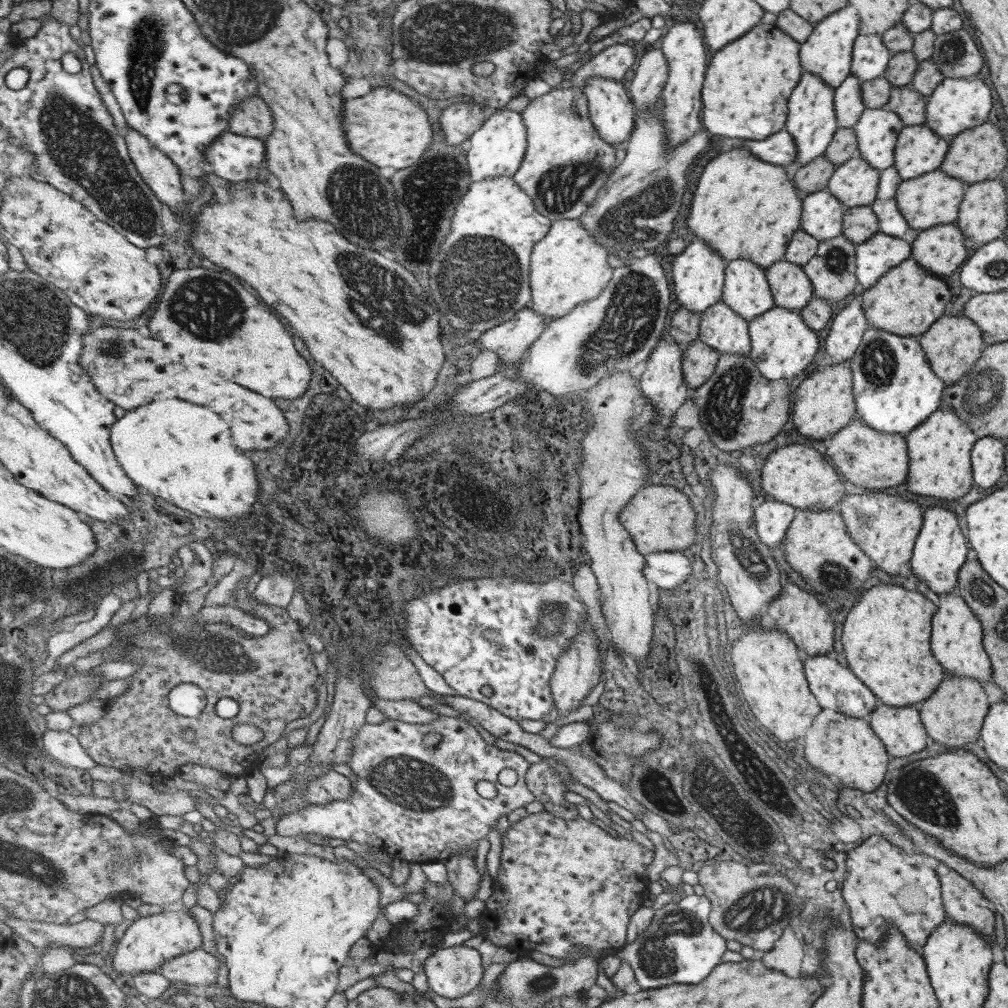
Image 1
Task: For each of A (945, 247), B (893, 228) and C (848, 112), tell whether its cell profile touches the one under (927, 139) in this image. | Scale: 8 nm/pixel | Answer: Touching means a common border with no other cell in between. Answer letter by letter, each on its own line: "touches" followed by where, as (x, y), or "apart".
A: apart
B: touches (897, 173)
C: apart

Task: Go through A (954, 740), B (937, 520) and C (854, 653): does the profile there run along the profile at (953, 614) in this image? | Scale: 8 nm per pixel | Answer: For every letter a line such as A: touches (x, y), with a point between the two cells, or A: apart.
A: touches (964, 675)
B: touches (943, 592)
C: touches (930, 646)

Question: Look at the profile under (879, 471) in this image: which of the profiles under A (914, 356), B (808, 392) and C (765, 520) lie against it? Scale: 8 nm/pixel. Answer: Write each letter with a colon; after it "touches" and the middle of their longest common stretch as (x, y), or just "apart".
A: touches (875, 429)
B: touches (839, 428)
C: apart

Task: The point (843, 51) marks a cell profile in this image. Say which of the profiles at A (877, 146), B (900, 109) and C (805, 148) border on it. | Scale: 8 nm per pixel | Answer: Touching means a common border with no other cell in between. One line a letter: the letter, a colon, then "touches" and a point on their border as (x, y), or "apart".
A: apart
B: apart
C: touches (820, 79)

